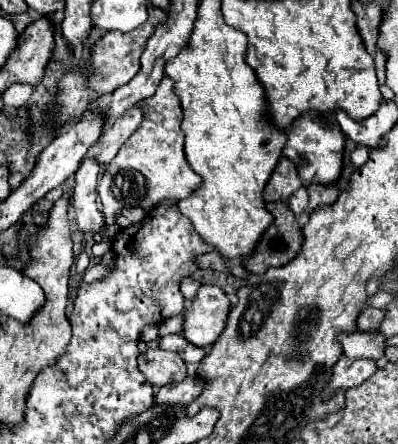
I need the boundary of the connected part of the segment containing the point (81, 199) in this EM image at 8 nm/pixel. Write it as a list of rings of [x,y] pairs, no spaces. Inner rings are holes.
[[[94,158],[80,162],[76,172],[76,186],[72,196],[72,206],[76,214],[78,230],[84,234],[100,234],[106,230],[106,222],[96,204],[96,186],[102,174],[102,166]]]

